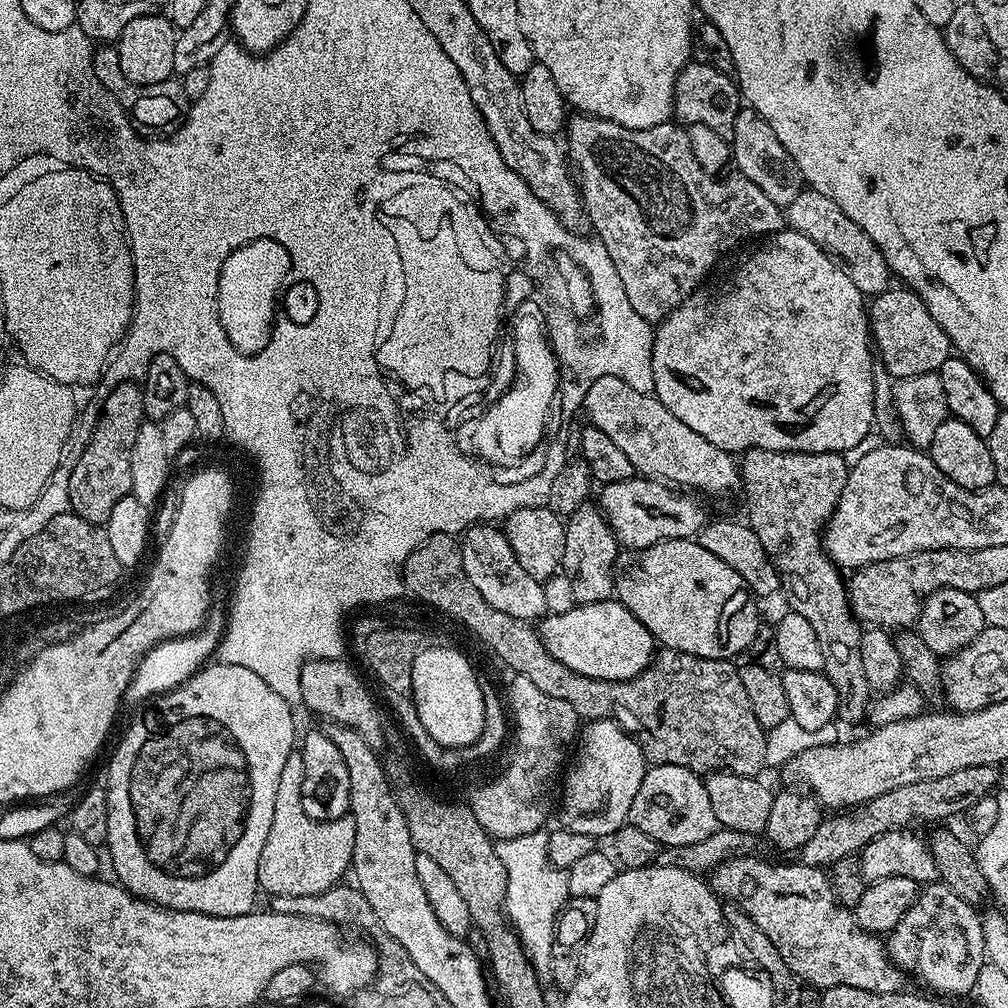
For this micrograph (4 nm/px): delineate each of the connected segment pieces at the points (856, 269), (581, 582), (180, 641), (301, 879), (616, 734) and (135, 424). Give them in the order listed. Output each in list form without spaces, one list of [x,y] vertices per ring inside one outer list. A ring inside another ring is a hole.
[[[805,187],[794,198],[794,202],[786,205],[786,224],[789,229],[817,244],[827,256],[832,257],[837,264],[850,274],[854,286],[864,293],[865,297],[871,298],[882,294],[890,286],[890,273],[888,263],[878,246],[842,210],[838,210],[838,202],[826,198],[826,194],[818,194],[813,188]]]
[[[586,502],[572,516],[567,517],[564,533],[566,534],[566,550],[562,550],[562,574],[570,578],[570,587],[574,590],[577,604],[593,604],[595,600],[607,600],[614,592],[614,573],[618,559],[616,536],[607,520],[604,519],[595,503]]]
[[[218,576],[209,581],[209,599],[208,612],[200,628],[188,636],[164,640],[148,651],[139,661],[130,686],[125,692],[127,703],[138,702],[137,704],[140,704],[176,688],[187,681],[194,672],[199,671],[215,655],[216,648],[227,627],[227,615],[230,607],[229,587],[225,586]]]
[[[292,751],[282,766],[282,778],[278,778],[278,794],[274,794],[274,822],[270,822],[270,834],[266,834],[266,846],[262,846],[262,858],[258,858],[258,882],[269,897],[278,895],[317,895],[341,883],[340,875],[349,871],[354,850],[354,822],[351,815],[337,820],[315,820],[300,805],[302,794],[302,758],[299,751]]]
[[[613,720],[587,721],[579,729],[578,743],[574,748],[570,767],[562,780],[564,797],[561,800],[559,797],[558,800],[558,812],[560,808],[559,827],[570,830],[574,834],[590,834],[594,838],[611,837],[612,833],[617,832],[628,820],[630,806],[634,806],[634,794],[638,794],[638,786],[642,786],[645,771],[646,761],[642,750],[629,732],[621,730]]]
[[[136,382],[113,383],[104,396],[90,442],[78,462],[74,462],[74,470],[70,470],[68,507],[78,518],[86,518],[91,524],[107,525],[110,510],[131,493],[130,450],[134,450],[134,438],[138,438],[138,430],[144,423],[143,387]]]

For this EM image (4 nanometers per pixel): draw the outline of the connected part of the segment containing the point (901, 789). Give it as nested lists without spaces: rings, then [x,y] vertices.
[[[991,764],[986,766],[966,766],[962,770],[954,770],[954,774],[946,774],[942,778],[930,778],[926,782],[914,782],[910,786],[898,786],[898,790],[890,790],[886,794],[878,794],[878,798],[868,800],[862,805],[853,807],[843,814],[832,814],[821,819],[818,830],[806,846],[798,853],[799,863],[815,868],[827,869],[838,858],[857,855],[871,840],[898,828],[920,826],[923,820],[948,822],[974,806],[979,799],[989,795],[997,787],[1000,776]]]

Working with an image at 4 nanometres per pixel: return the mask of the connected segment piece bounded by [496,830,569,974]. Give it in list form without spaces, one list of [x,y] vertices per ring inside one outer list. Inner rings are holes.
[[[544,830],[501,840],[496,844],[496,853],[508,872],[504,915],[537,973],[547,973],[554,946],[556,916],[569,897],[567,875],[548,860],[548,832]]]

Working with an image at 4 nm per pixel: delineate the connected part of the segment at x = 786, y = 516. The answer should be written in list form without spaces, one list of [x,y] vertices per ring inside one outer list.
[[[750,448],[743,453],[739,466],[743,491],[748,491],[746,522],[754,530],[754,534],[758,534],[762,550],[766,550],[766,554],[774,562],[783,591],[792,595],[787,607],[802,614],[802,618],[806,618],[806,622],[814,626],[818,646],[822,646],[823,673],[830,678],[830,682],[834,682],[834,690],[838,690],[837,717],[848,724],[856,724],[865,719],[870,703],[866,670],[862,667],[862,624],[853,616],[852,607],[848,605],[845,577],[840,577],[843,576],[841,569],[828,557],[822,543],[822,529],[838,506],[842,486],[846,486],[850,464],[844,460],[847,459],[839,452],[775,452]]]

